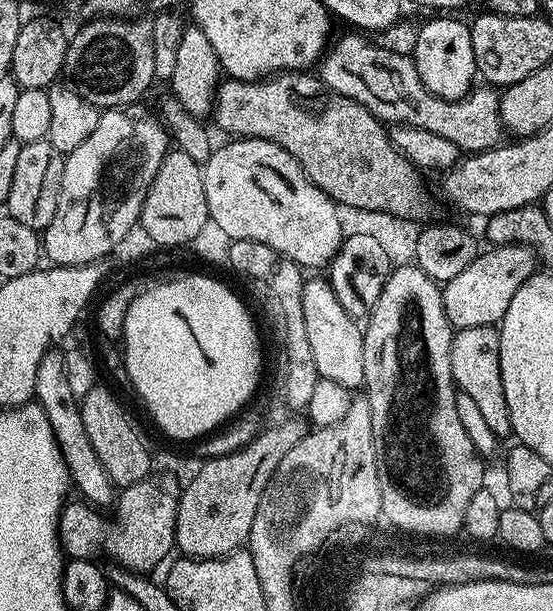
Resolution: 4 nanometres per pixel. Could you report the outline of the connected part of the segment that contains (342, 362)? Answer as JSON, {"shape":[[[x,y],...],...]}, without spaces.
{"shape":[[[308,281],[304,287],[304,320],[306,335],[309,336],[310,351],[320,378],[333,380],[347,390],[354,391],[363,386],[365,372],[364,327],[353,316],[341,308],[341,300],[333,292],[330,281]]]}

